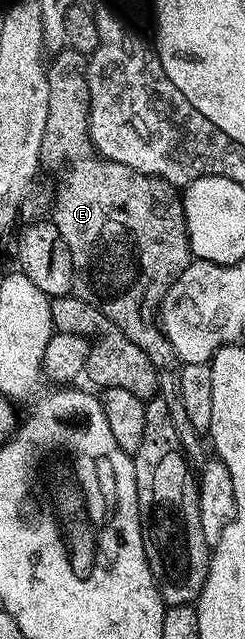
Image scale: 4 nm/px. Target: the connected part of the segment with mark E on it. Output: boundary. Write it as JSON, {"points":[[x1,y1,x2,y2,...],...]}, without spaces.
{"points":[[70,48,60,51,54,62,48,63,47,88,47,128,43,132,41,145,42,167,57,174,57,199,53,202,51,221,59,228,59,236,71,251,73,265,72,293,87,300,107,320,111,320,125,333,127,340,139,344,143,352,155,364,157,369,157,388,159,397,166,402,171,411,171,420,175,423,175,432,179,435,181,447,185,456,194,467,205,465,207,455,205,446,201,443,202,431,191,424,187,416,187,408,183,405,183,383,179,381,183,365,177,357,175,348,165,338,160,325,155,321,155,315,161,309,163,296,175,280,189,267,191,251,189,249,189,233,185,219,185,203,178,187,162,178,153,178,150,174,139,172,127,164,111,162,101,157,89,139,89,79,87,77,88,57]]}

